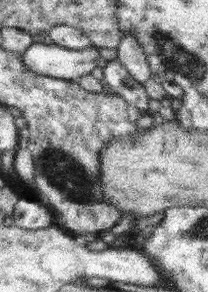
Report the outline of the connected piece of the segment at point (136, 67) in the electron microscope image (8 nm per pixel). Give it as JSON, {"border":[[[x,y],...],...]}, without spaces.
{"border":[[[133,30],[129,34],[124,34],[117,52],[119,61],[138,82],[144,84],[152,78],[153,72],[144,47],[140,44],[137,34]]]}

